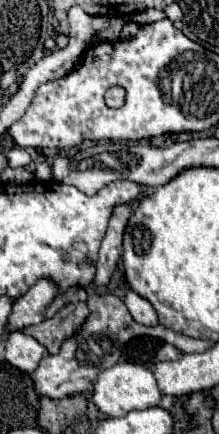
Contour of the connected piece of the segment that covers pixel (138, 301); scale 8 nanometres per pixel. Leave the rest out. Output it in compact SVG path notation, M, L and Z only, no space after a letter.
M130 289L126 291L124 303L126 303L126 307L128 307L128 311L130 311L130 315L132 315L132 319L136 323L146 325L146 327L158 325L158 317L156 317L154 307L146 299L142 299L140 295L136 295L134 291L130 291Z

